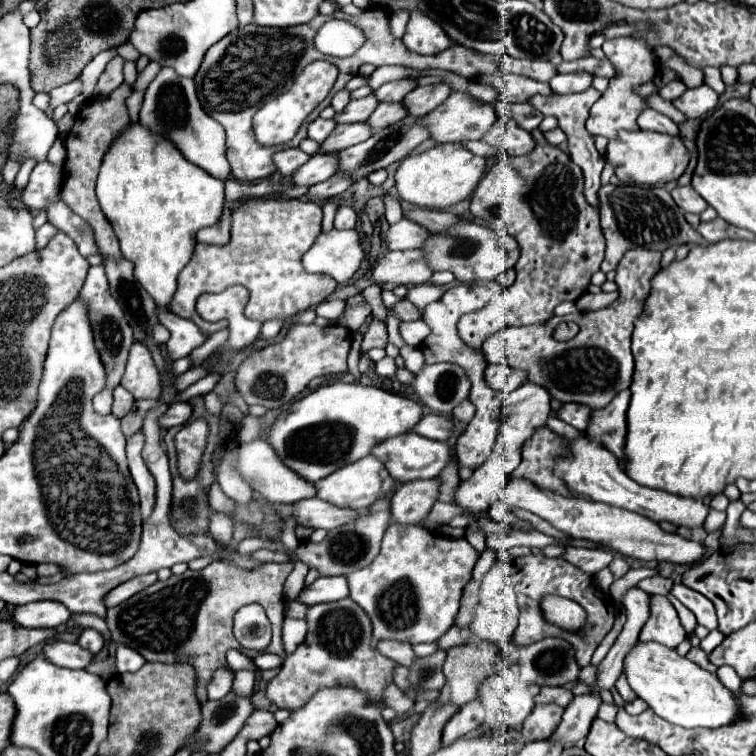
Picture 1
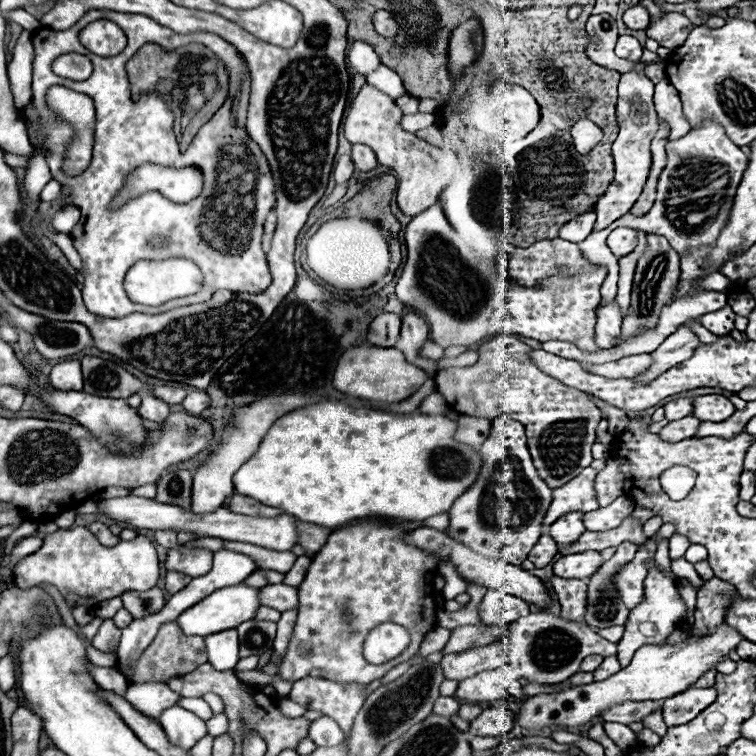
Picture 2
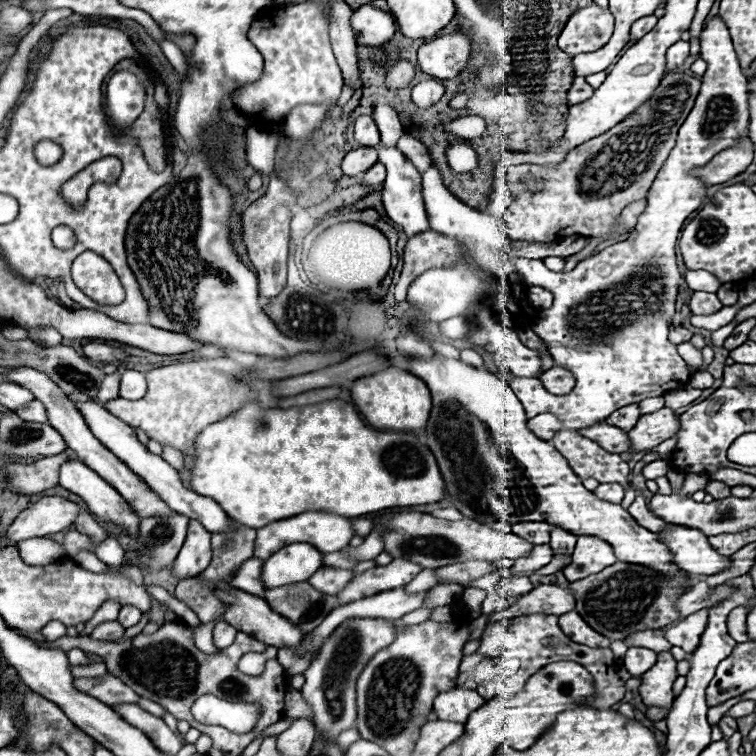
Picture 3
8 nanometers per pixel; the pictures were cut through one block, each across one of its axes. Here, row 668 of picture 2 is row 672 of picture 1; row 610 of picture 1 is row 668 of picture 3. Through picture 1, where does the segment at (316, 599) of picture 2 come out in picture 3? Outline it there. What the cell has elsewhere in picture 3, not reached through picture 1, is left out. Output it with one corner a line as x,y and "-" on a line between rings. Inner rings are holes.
350,618
344,620
322,644
320,654
310,662
304,672
306,684
302,686
302,694
314,710
316,730
324,738
338,738
338,734
356,720
356,680
370,662
374,652
386,648
386,644
394,642
398,634
398,620
370,620
370,618

